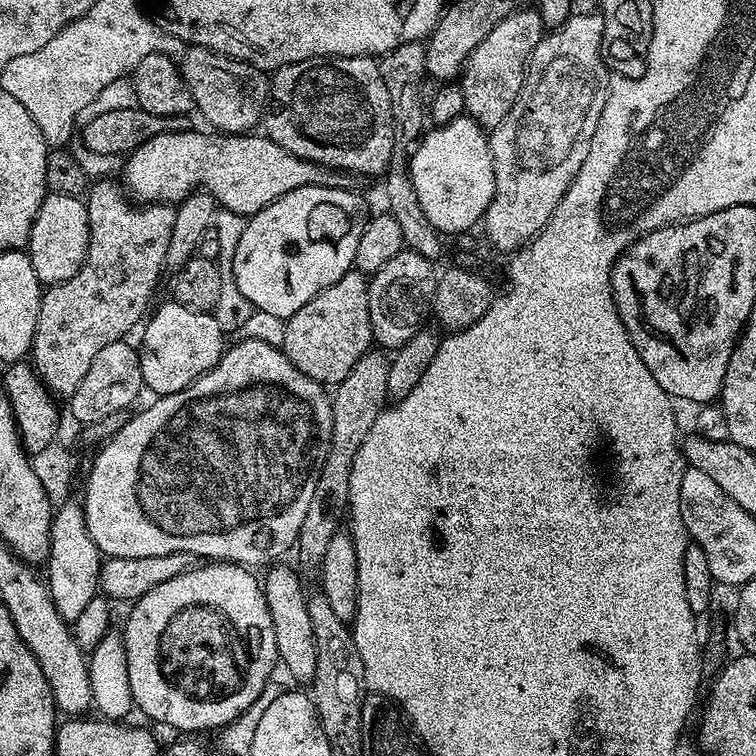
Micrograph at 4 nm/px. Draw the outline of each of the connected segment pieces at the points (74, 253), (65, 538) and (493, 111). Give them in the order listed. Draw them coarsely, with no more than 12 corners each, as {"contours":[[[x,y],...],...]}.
{"contours":[[[49,194],[26,245],[41,285],[61,284],[88,253],[88,206]],[[84,505],[55,509],[46,583],[74,622],[100,592],[100,547]],[[535,7],[502,18],[458,83],[466,115],[496,128],[545,34]]]}

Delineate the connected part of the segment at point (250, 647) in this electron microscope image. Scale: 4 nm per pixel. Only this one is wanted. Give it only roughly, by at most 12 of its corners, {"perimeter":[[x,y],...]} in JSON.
{"perimeter":[[204,562],[122,627],[133,705],[220,730],[278,664],[261,581]]}

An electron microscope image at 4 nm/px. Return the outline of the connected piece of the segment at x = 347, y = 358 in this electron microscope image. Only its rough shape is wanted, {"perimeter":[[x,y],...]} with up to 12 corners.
{"perimeter":[[342,274],[283,321],[284,357],[341,384],[373,347],[369,277]]}

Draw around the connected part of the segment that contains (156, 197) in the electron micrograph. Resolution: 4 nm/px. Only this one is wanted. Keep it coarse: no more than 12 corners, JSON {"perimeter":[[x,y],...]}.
{"perimeter":[[163,132],[129,152],[141,204],[194,190],[253,216],[302,186],[349,173],[266,134]]}

